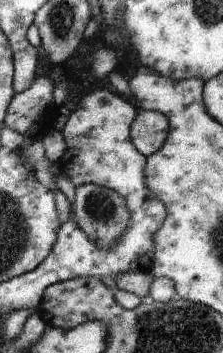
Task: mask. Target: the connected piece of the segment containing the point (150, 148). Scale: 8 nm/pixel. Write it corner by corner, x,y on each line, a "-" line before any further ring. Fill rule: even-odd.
140,110
130,128
130,142
143,157
160,151
166,142
169,123
158,111

